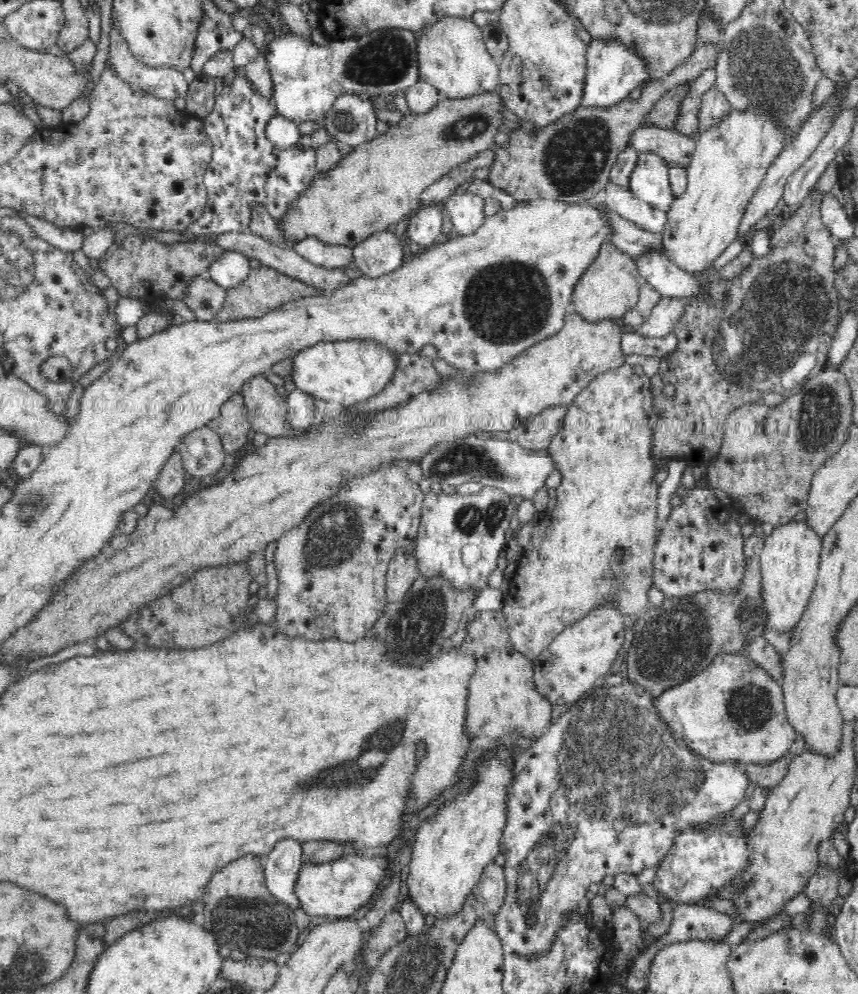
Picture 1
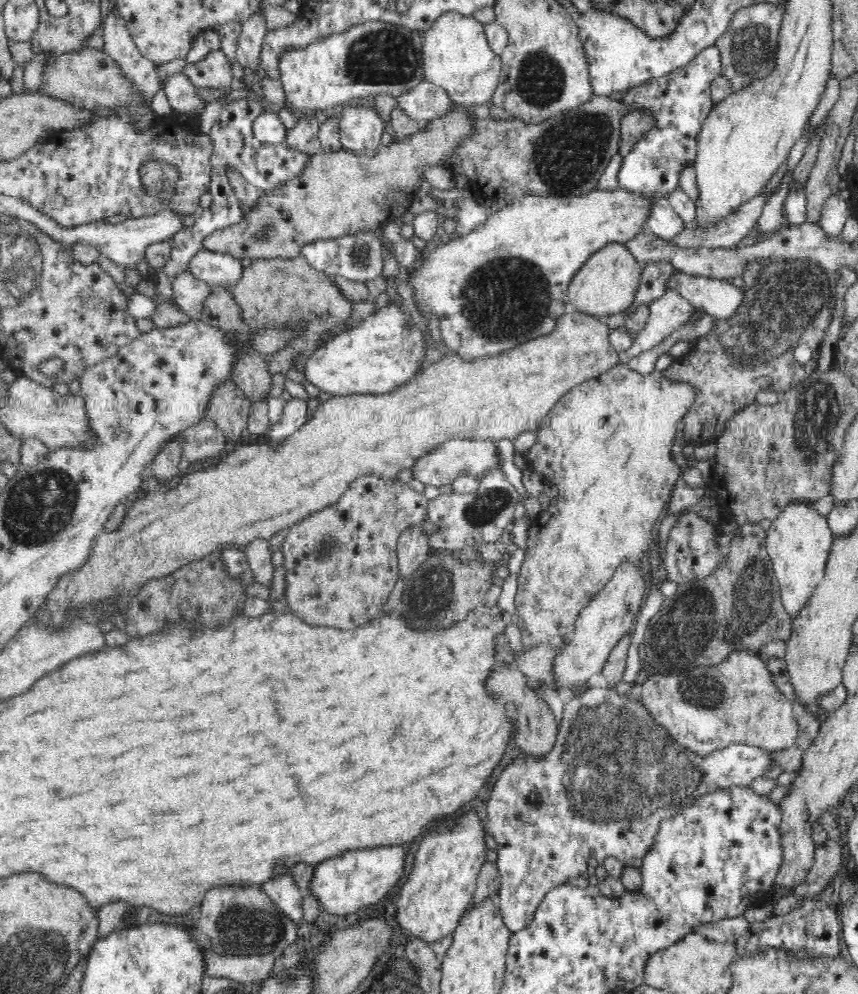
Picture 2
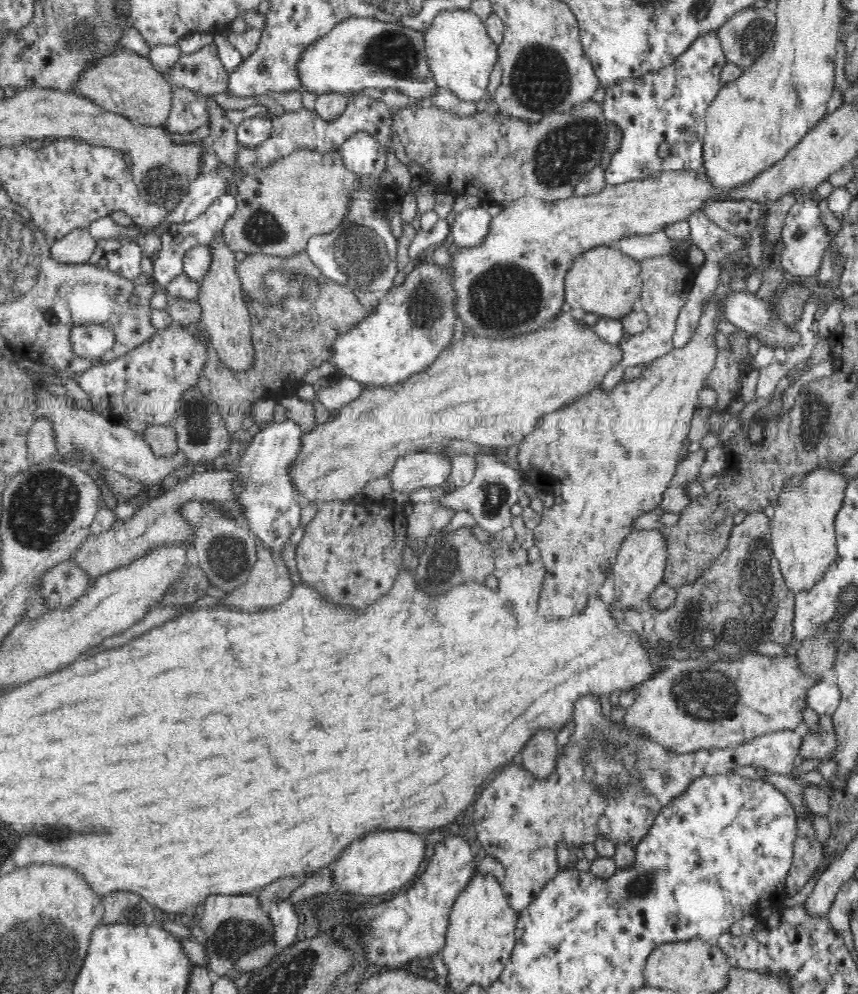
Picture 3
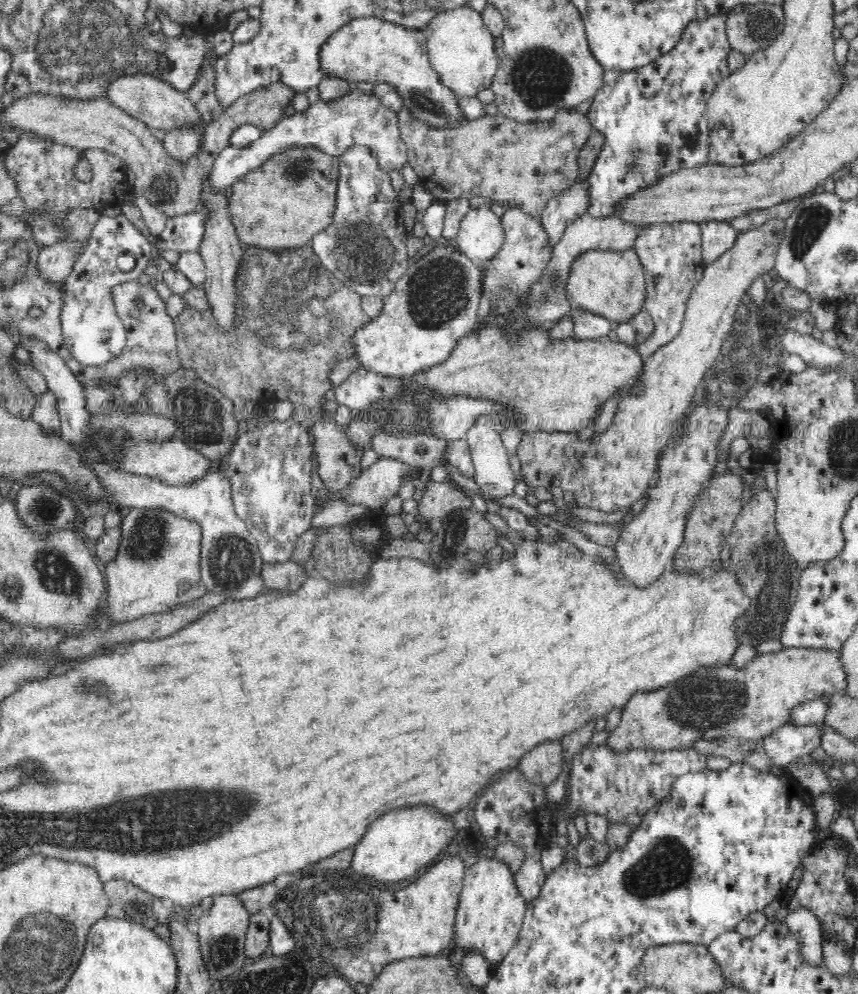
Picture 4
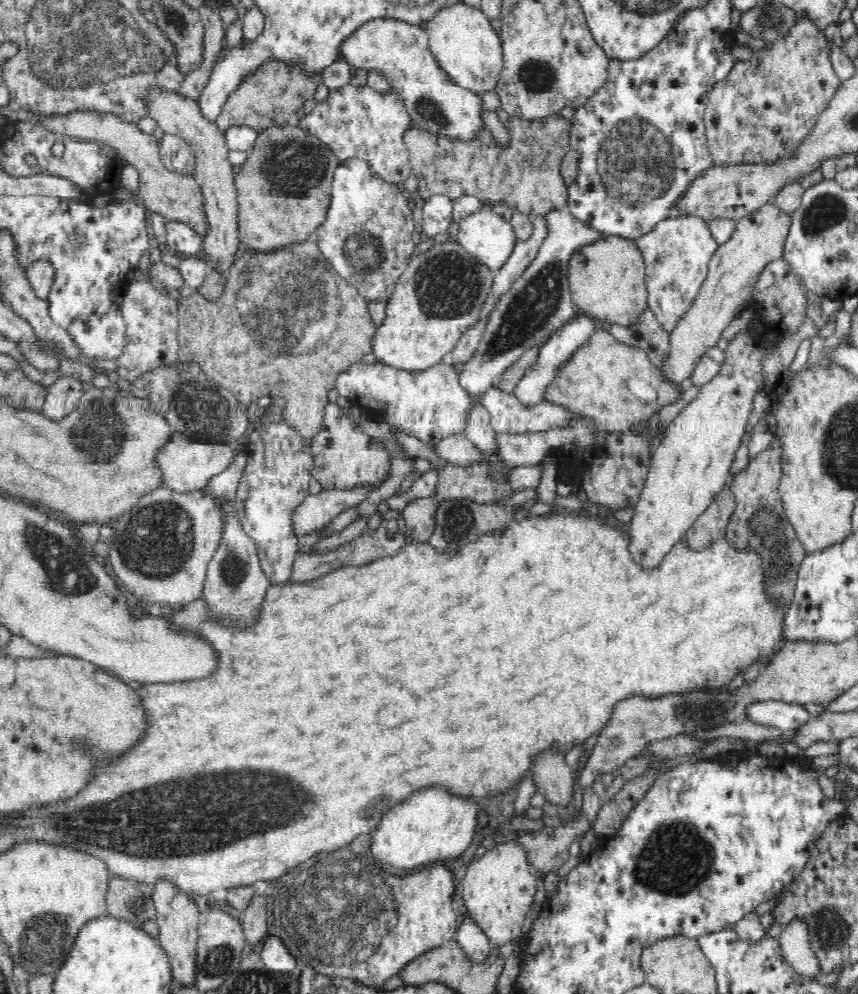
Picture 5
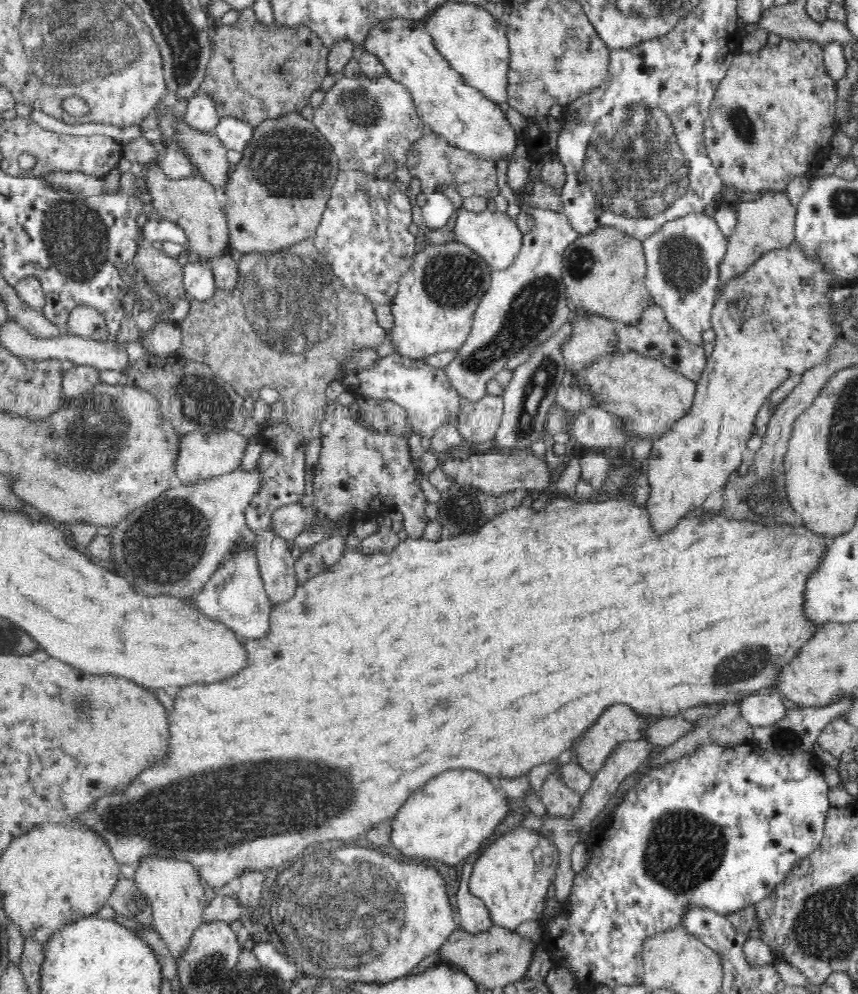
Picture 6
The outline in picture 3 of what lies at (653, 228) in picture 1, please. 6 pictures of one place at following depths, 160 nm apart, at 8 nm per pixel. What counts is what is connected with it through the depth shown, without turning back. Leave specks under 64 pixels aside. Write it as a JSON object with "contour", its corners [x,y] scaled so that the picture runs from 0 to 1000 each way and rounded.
{"contour":[[[802,221],[783,223],[775,226],[770,231],[776,238],[786,241],[788,249],[773,257],[762,257],[758,260],[748,261],[745,264],[747,270],[747,279],[749,280],[749,291],[747,300],[744,302],[744,308],[753,313],[755,319],[755,328],[751,334],[741,338],[731,338],[725,344],[723,364],[719,364],[702,381],[699,389],[706,392],[714,391],[720,384],[726,382],[727,372],[732,368],[741,366],[759,365],[762,361],[779,356],[784,351],[784,338],[789,328],[790,317],[795,308],[798,308],[800,300],[804,296],[804,290],[809,286],[814,273],[800,264],[797,259],[804,254],[803,244],[805,243],[805,233]]]}

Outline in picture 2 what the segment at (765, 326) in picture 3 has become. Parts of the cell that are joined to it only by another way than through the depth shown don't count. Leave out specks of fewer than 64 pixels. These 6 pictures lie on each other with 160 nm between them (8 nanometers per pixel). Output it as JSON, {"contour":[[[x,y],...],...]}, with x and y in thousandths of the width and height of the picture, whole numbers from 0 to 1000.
{"contour":[[[788,271],[779,278],[776,291],[786,291],[809,310],[833,321],[851,320],[867,302],[865,290],[855,289],[847,282],[807,278]]]}

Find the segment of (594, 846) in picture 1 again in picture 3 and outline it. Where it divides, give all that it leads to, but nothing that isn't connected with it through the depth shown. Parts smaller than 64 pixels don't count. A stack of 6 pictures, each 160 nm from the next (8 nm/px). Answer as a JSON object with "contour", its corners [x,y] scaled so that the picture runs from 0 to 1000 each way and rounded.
{"contour":[[[690,701],[674,706],[674,716],[669,716],[669,731],[664,731],[662,746],[649,757],[647,777],[636,783],[625,783],[608,769],[592,769],[583,773],[555,805],[552,829],[555,843],[559,845],[568,859],[585,868],[587,883],[583,886],[590,906],[601,916],[603,925],[629,899],[641,884],[653,875],[650,849],[655,848],[664,859],[681,850],[692,850],[699,842],[706,842],[717,850],[725,848],[741,855],[744,848],[754,840],[763,821],[780,810],[782,805],[794,800],[800,791],[810,783],[828,780],[853,779],[860,771],[876,771],[904,780],[918,780],[930,761],[935,748],[935,734],[902,735],[879,741],[860,751],[816,754],[808,758],[790,759],[766,748],[756,740],[740,736],[730,730],[730,725],[713,726],[704,720],[700,707]]]}

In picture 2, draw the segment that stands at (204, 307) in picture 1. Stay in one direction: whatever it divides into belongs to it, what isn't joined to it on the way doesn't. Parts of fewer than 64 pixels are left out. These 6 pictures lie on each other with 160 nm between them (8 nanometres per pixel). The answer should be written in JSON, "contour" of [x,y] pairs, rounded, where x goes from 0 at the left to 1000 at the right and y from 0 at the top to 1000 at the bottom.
{"contour":[[[220,272],[207,275],[199,282],[202,304],[223,321],[232,321],[237,304],[249,294],[247,288],[233,283]]]}

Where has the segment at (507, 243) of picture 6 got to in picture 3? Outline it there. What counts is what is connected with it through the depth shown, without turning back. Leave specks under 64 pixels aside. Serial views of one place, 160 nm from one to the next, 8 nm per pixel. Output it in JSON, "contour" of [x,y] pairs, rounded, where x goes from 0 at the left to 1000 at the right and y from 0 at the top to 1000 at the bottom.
{"contour":[[[562,208],[545,209],[534,213],[526,230],[533,249],[549,249],[559,246],[566,240],[572,219]]]}

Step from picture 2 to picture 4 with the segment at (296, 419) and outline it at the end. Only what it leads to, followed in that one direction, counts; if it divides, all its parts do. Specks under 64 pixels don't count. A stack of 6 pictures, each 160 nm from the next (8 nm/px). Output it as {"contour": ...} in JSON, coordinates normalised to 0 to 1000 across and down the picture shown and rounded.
{"contour":[[[334,423],[332,425],[317,425],[303,433],[294,433],[294,435],[287,435],[277,441],[277,445],[274,445],[272,449],[273,453],[267,455],[265,460],[259,465],[260,470],[267,479],[268,485],[268,497],[272,502],[272,509],[275,515],[275,518],[286,525],[289,535],[298,542],[304,560],[307,561],[308,566],[324,566],[324,565],[336,565],[338,562],[338,557],[343,551],[343,547],[347,541],[354,537],[360,530],[361,524],[366,517],[366,500],[364,495],[361,495],[361,479],[364,477],[364,453],[361,445],[359,444],[359,434],[358,430],[353,430],[343,423]]]}

